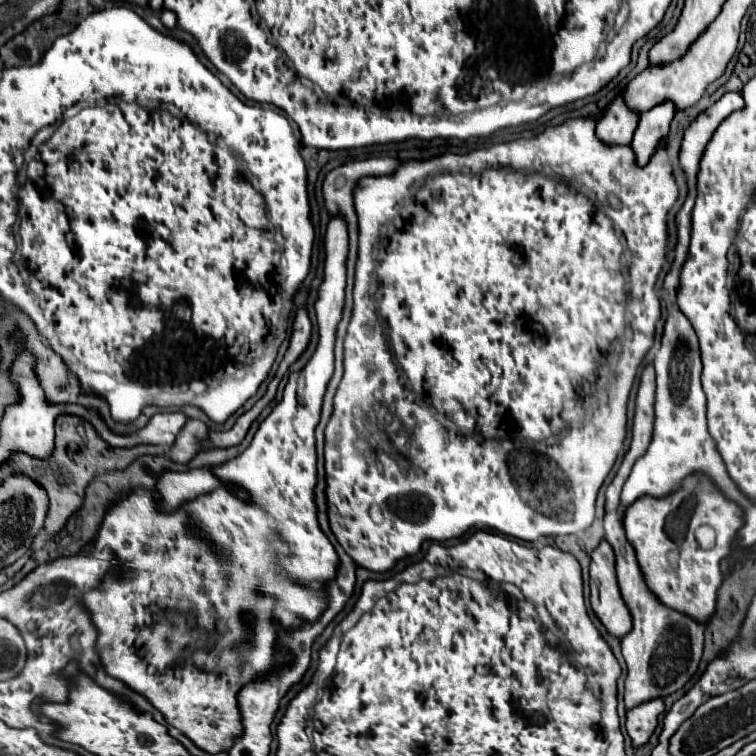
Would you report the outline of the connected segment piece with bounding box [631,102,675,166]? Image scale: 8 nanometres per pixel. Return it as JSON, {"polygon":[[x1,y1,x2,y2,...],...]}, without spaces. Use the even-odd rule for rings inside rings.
{"polygon":[[671,102,657,104,653,110,641,114,639,126,637,126,633,142,631,142,637,166,645,166,651,160,653,152,657,150,657,146,669,132,673,114,675,114,675,110,673,110]]}

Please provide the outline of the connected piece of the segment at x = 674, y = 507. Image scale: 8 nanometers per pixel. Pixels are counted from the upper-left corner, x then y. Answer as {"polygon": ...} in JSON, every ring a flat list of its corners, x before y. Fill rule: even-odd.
{"polygon":[[691,474,685,478,681,490,667,498,657,500,643,496,627,510,627,540,635,550,647,588,663,606,687,614,701,624,711,622,717,608,717,590,725,578,721,572,721,560,729,556,733,538,743,522,741,518,741,508,725,500,725,496,715,490,711,480,703,474],[703,524,713,526,717,532,717,540,711,550,701,550,695,540,695,530]]}

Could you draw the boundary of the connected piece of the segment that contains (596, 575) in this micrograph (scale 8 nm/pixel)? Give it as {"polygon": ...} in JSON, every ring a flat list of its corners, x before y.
{"polygon":[[601,542,591,556,591,608,615,638,623,638,631,630,631,614,615,578,613,548,607,542]]}

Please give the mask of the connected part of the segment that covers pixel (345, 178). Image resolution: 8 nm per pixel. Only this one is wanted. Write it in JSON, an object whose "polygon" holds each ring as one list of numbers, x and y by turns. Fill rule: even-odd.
{"polygon":[[369,158,369,160,349,162,349,164,335,168,333,172,329,172,325,178,325,184,323,184,323,196,325,196,325,204,327,204,329,214,335,216,335,214,343,212,343,216,347,218,347,224,349,224,349,260,347,260,347,288,345,288,347,300,345,300,345,310,343,310,345,324,349,324,351,308,353,308,353,280,355,280,355,262,357,262,357,212,353,206,353,190,357,188,357,182,361,178,393,174,393,170,397,170,397,166,401,166,401,160,397,160,397,158]]}

